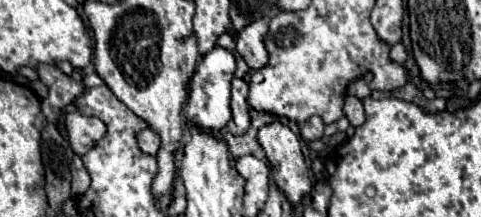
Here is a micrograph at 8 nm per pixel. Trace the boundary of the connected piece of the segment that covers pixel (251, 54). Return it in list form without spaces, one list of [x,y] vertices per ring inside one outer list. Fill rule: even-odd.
[[[262,16],[254,20],[254,24],[248,24],[242,32],[238,32],[236,50],[252,70],[258,70],[268,62],[268,52],[264,48],[264,36],[268,32],[268,24],[270,16]]]

